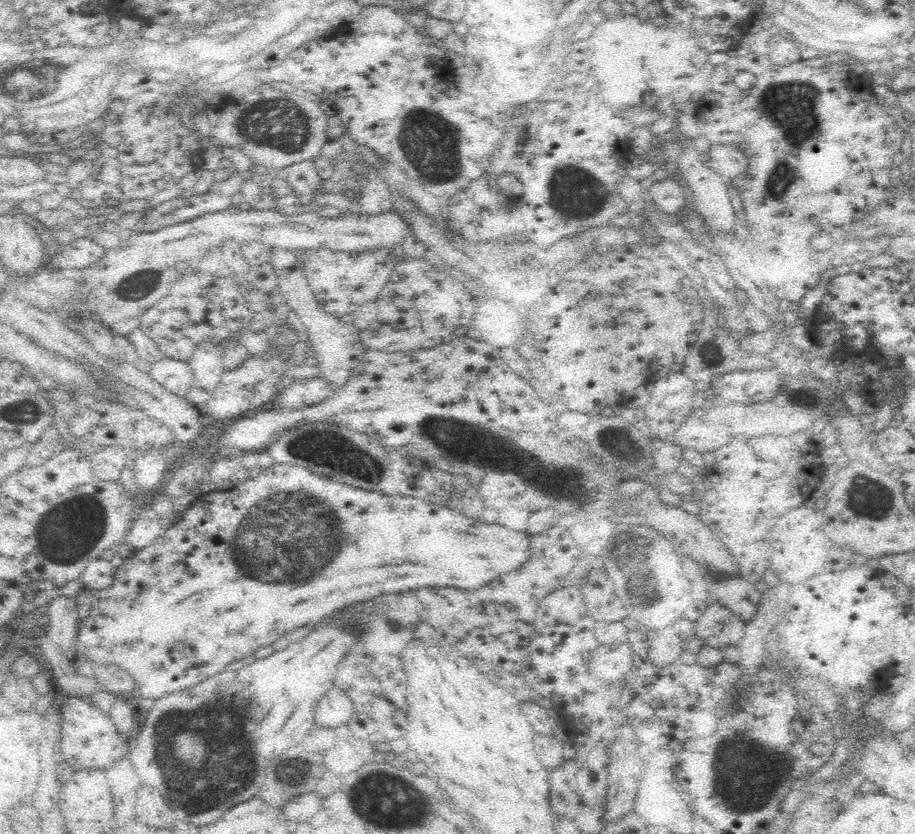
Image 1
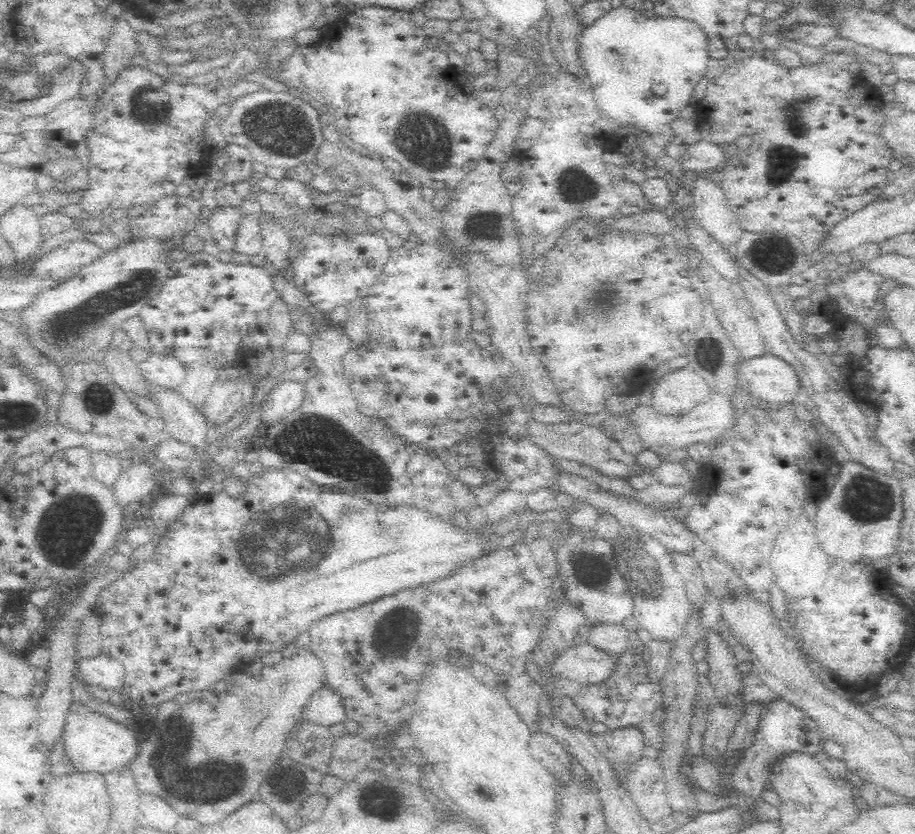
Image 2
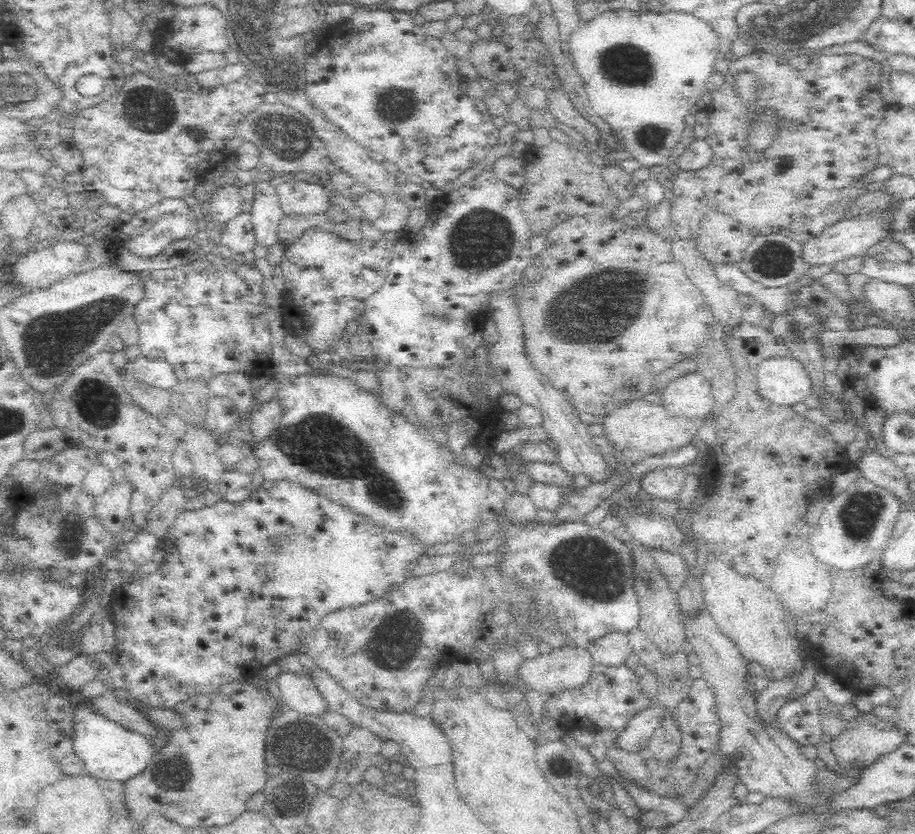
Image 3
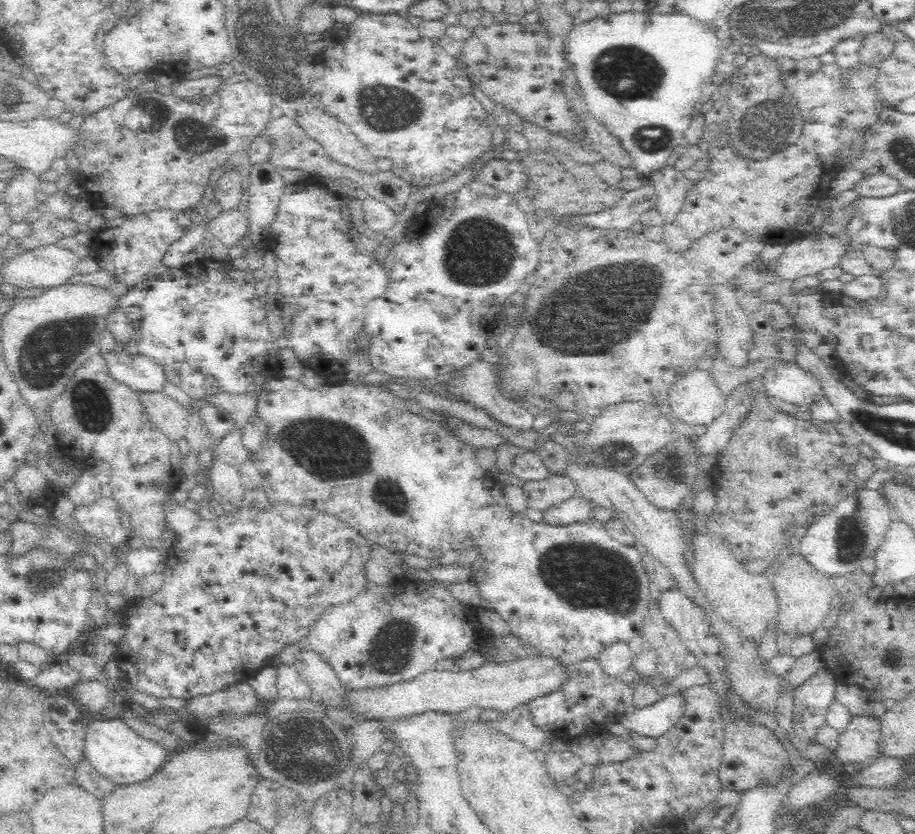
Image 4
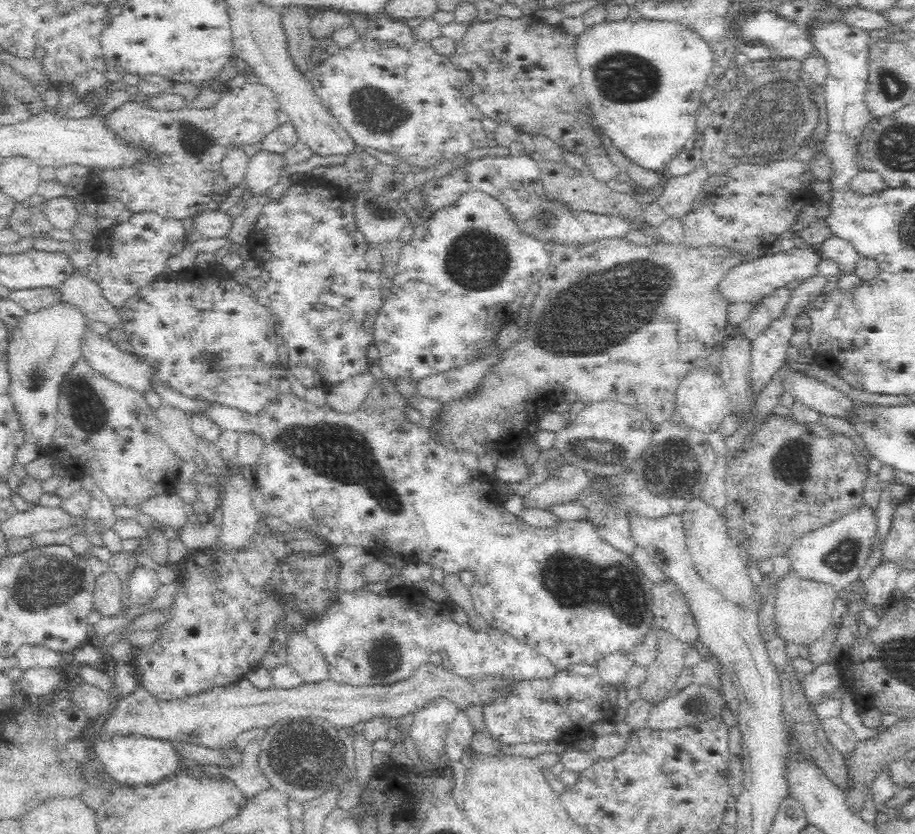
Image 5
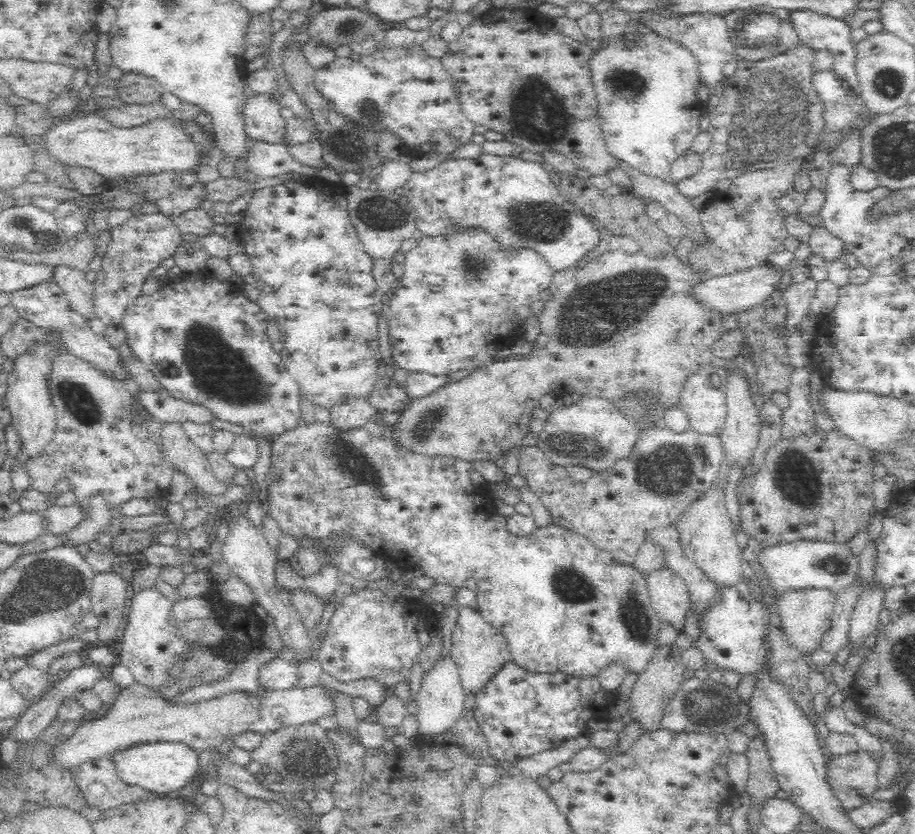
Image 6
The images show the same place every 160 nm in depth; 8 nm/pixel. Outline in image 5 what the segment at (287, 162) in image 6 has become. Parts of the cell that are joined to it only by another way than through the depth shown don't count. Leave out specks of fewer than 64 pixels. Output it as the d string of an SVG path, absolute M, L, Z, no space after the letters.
M257 152L247 166L245 184L254 198L266 198L268 190L278 182L286 163L279 154Z

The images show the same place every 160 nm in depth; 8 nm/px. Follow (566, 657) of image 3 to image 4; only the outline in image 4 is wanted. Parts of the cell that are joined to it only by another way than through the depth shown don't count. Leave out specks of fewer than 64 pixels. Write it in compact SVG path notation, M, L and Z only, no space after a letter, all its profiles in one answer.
M541 654L526 657L514 658L510 662L486 662L473 670L460 671L445 665L441 670L438 668L421 674L411 681L402 681L392 686L385 686L382 689L366 689L363 691L349 691L350 700L355 708L369 716L389 716L390 718L402 718L410 714L422 714L426 711L436 711L450 715L460 710L468 710L472 706L483 709L495 708L502 713L516 708L518 704L533 701L535 698L543 697L555 690L560 690L567 684L570 678L569 668L571 664L564 664L561 656L552 654Z

